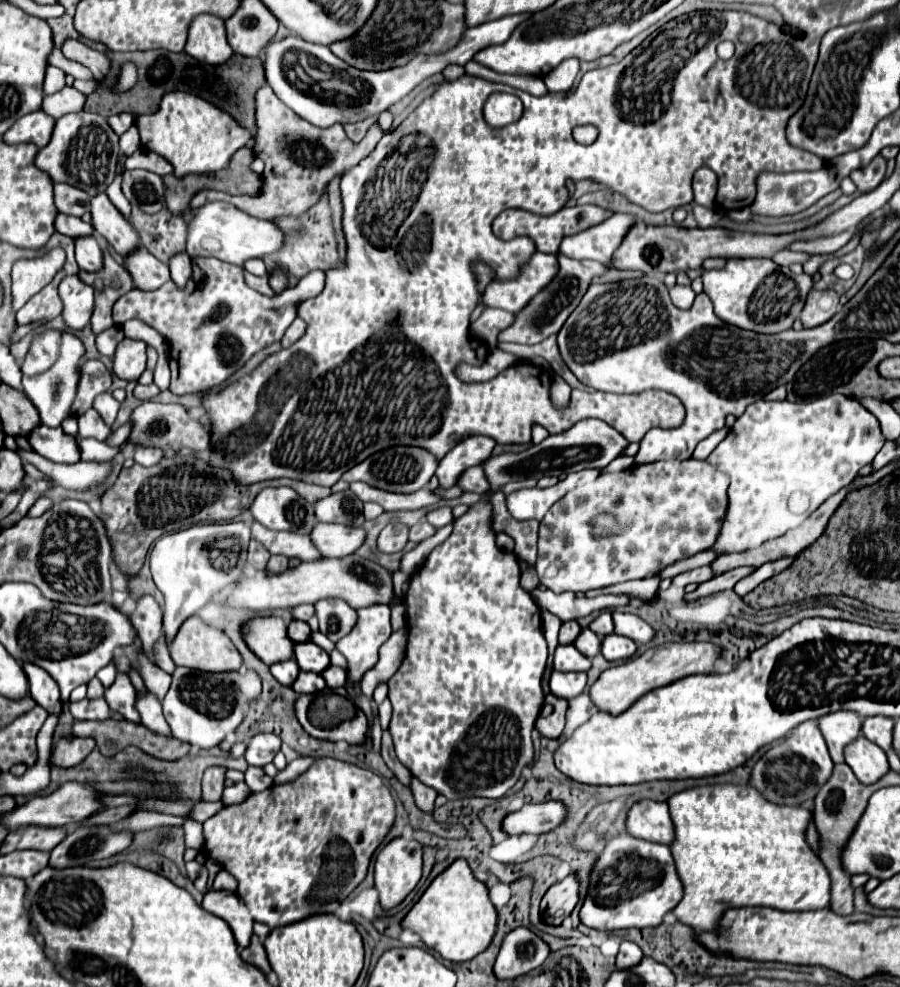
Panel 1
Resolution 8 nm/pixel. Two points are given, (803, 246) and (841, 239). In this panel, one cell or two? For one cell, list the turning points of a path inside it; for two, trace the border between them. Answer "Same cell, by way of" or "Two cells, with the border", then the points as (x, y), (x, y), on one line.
Same cell, by way of (822, 244)

